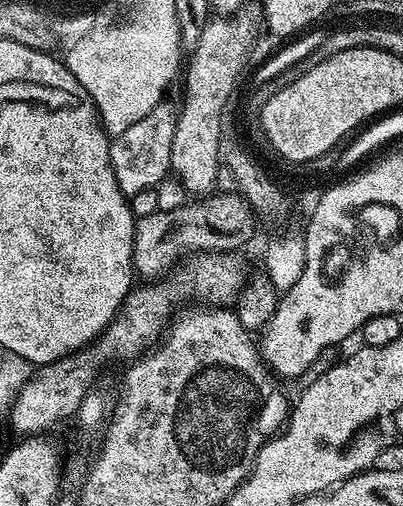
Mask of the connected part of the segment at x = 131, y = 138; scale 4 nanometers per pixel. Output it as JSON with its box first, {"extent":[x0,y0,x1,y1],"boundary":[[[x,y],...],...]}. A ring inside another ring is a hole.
{"extent":[109,102,177,197],"boundary":[[[168,102],[156,105],[150,115],[139,119],[134,126],[129,127],[123,135],[115,137],[109,148],[112,167],[116,171],[117,182],[126,196],[132,197],[139,191],[157,186],[172,170],[171,144],[177,126],[176,110],[170,109]]]}

